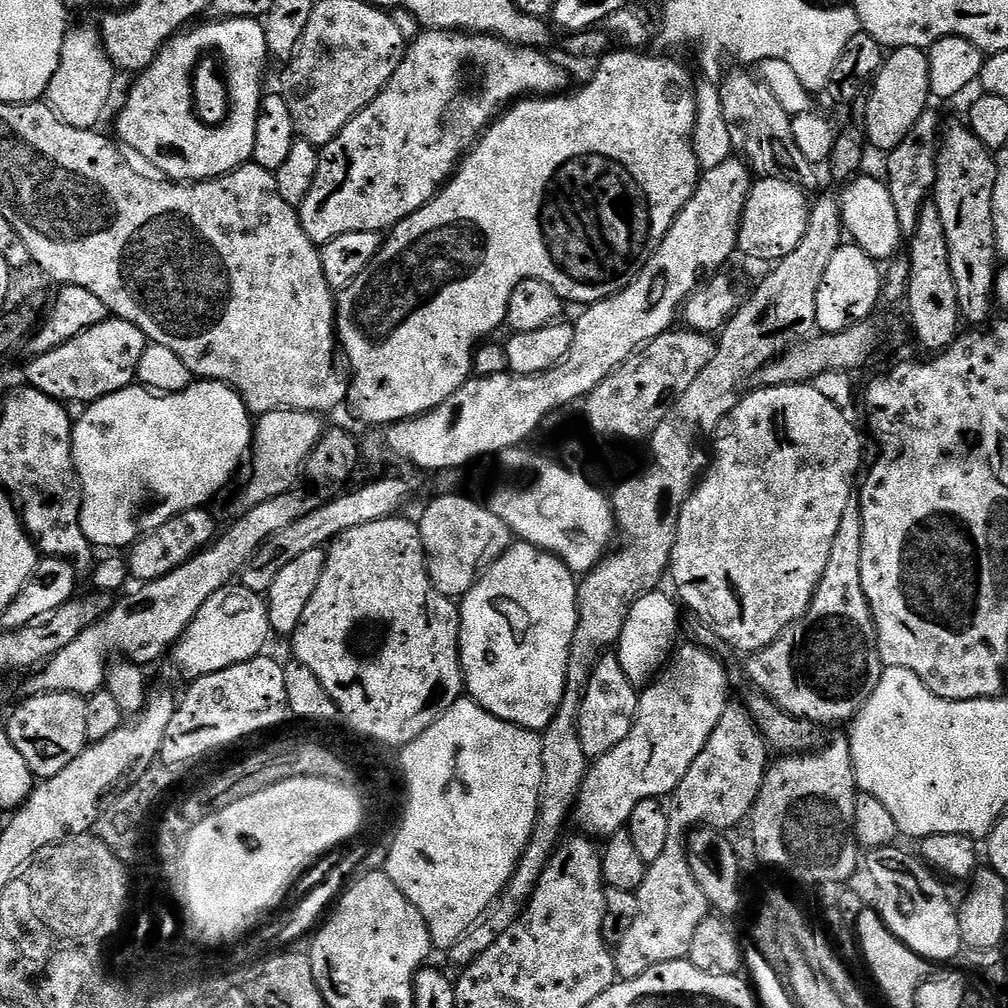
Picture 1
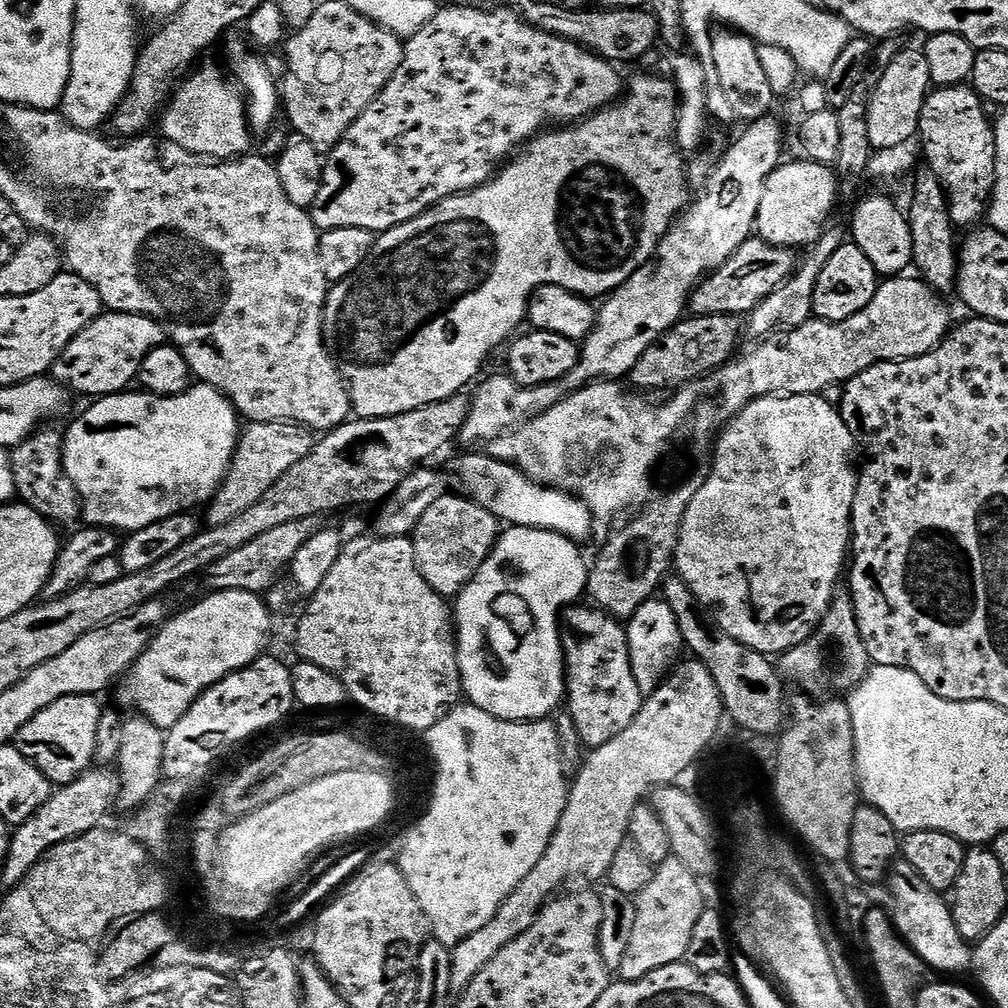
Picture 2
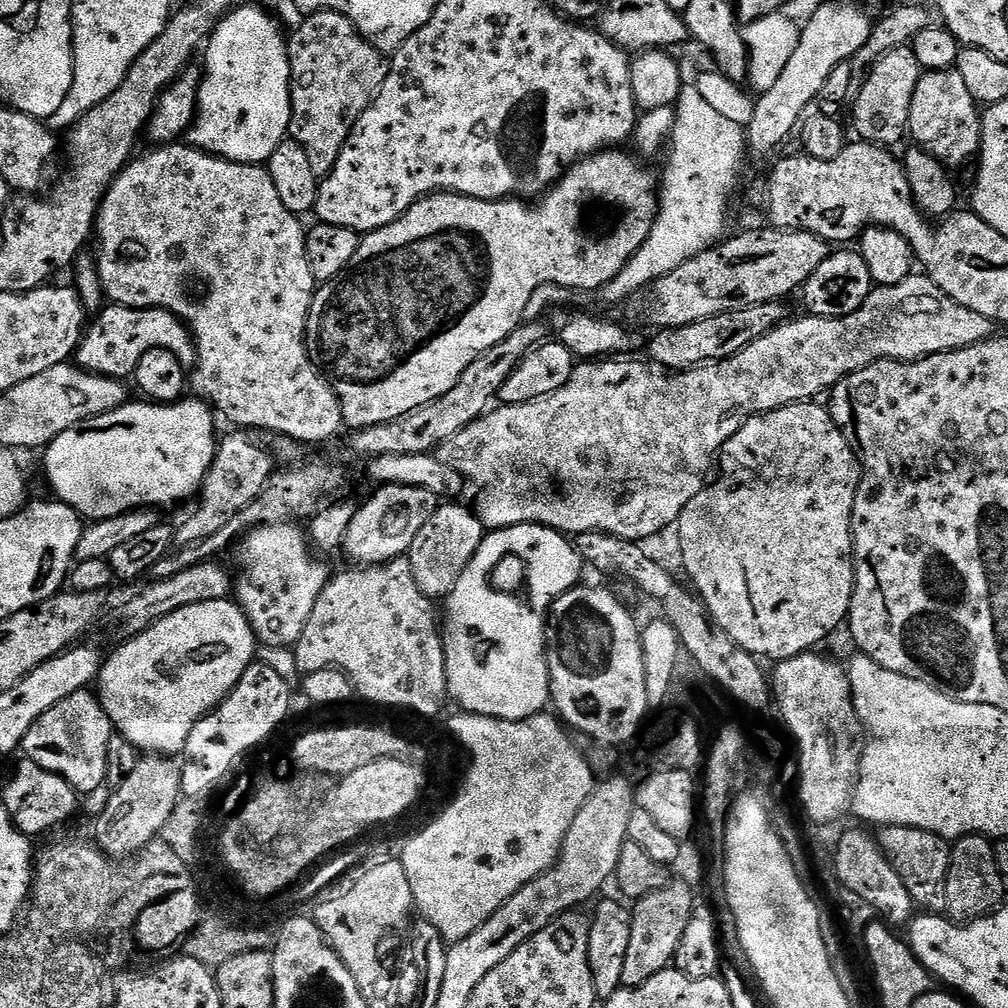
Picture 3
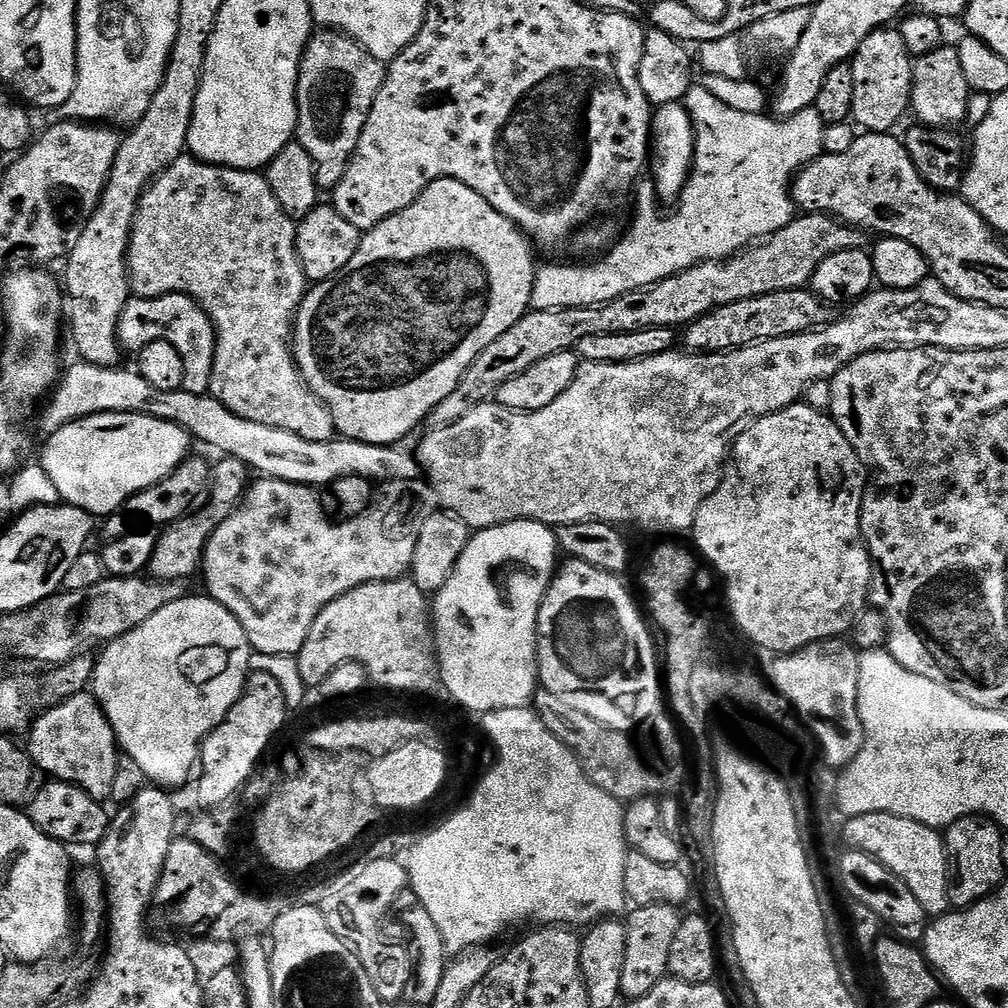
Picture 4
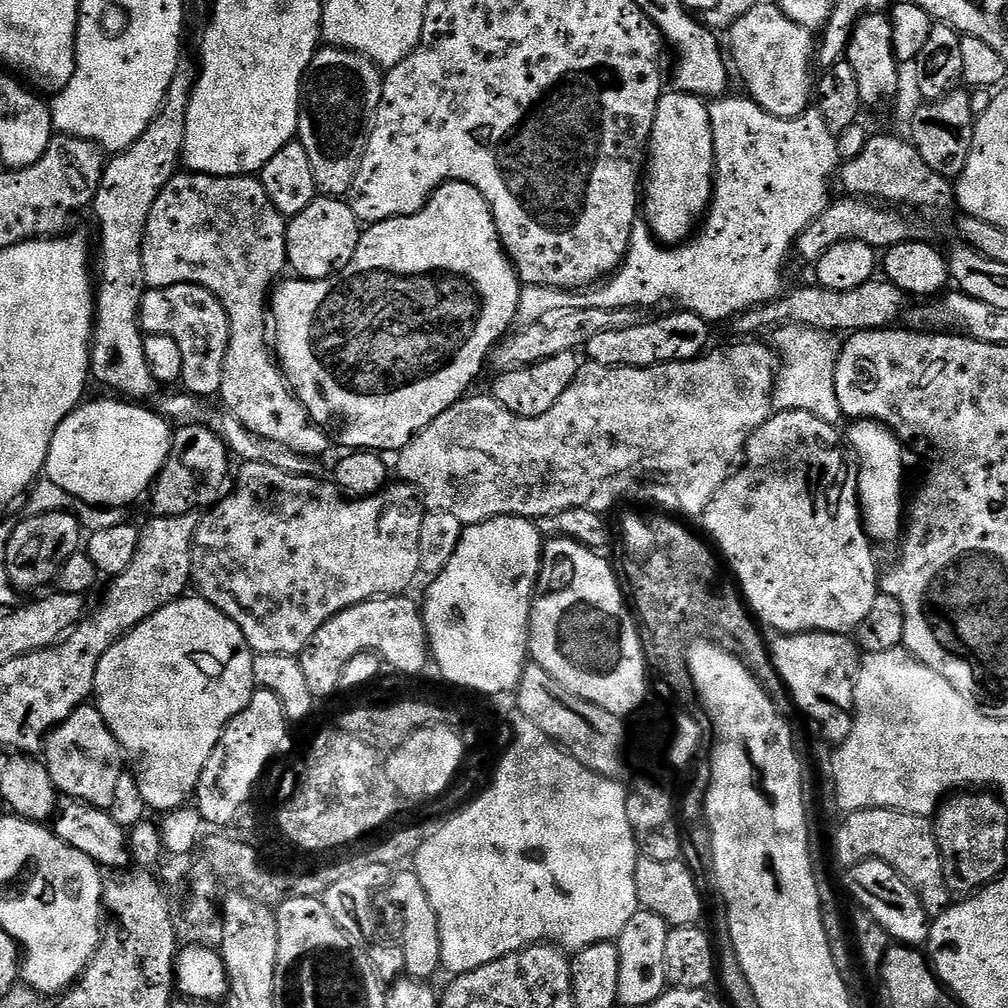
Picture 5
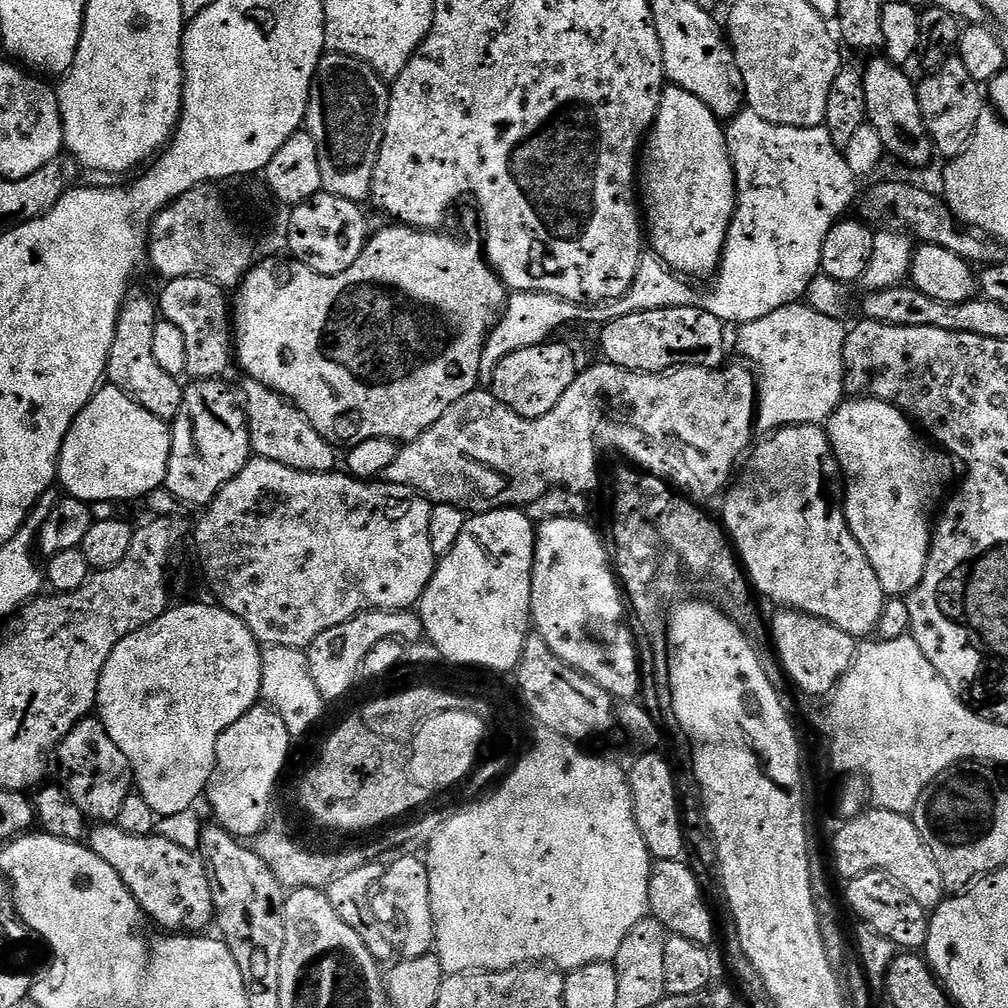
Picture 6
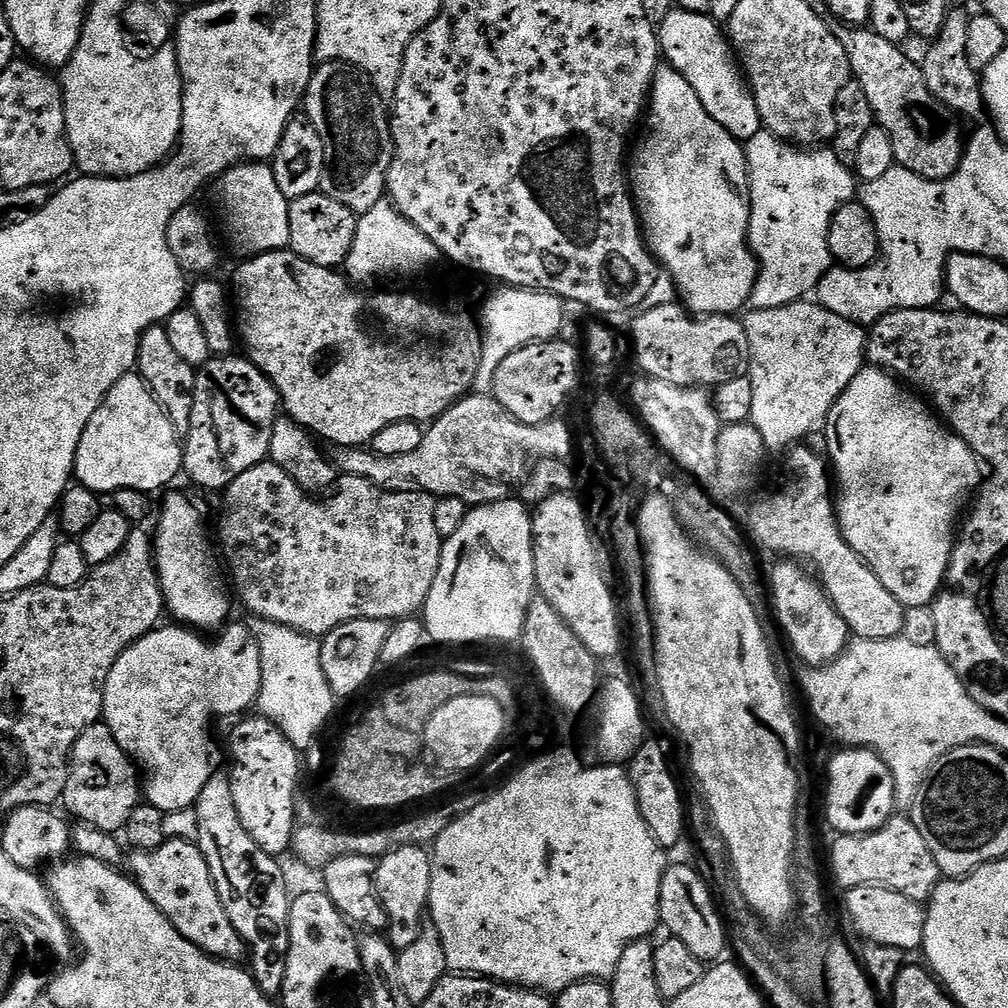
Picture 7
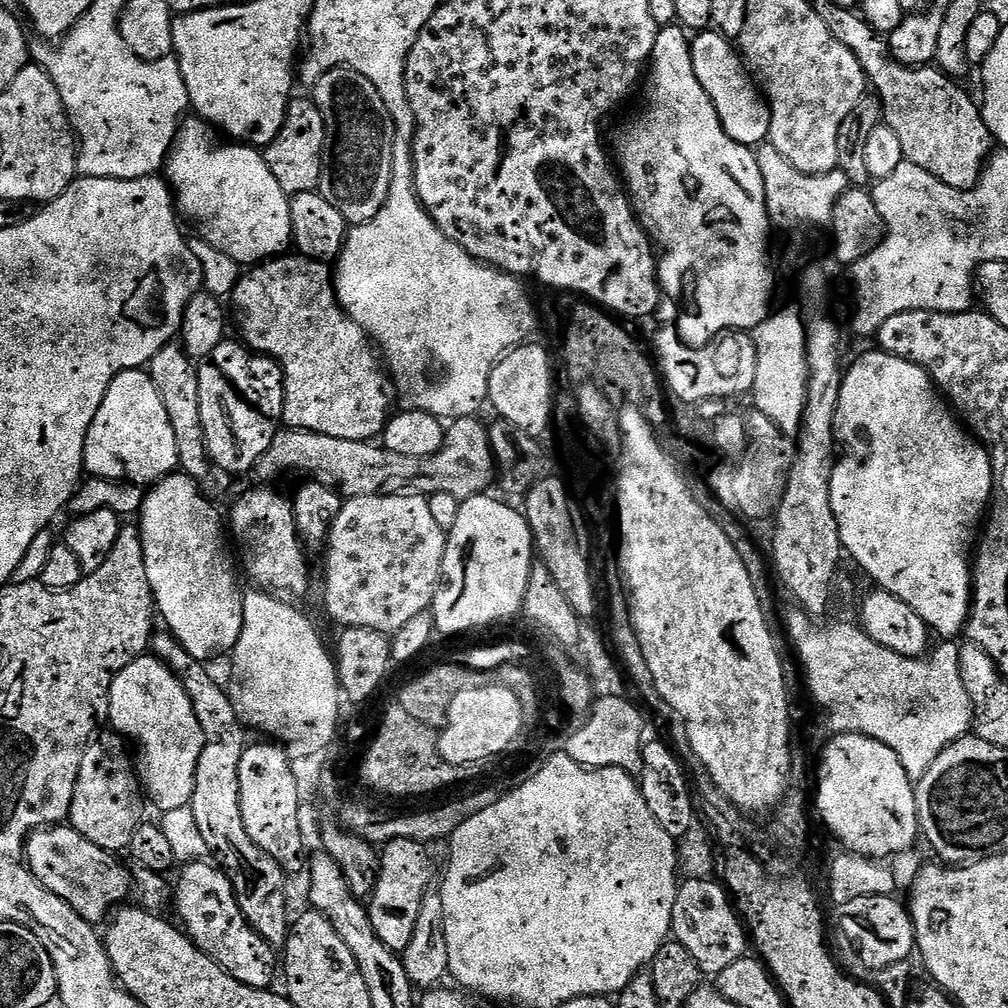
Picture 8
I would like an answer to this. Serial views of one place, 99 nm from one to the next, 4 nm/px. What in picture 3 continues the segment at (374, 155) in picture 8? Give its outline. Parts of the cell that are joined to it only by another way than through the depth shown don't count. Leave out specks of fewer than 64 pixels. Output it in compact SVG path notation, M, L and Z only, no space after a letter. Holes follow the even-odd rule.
M313 12L291 33L288 56L292 59L291 139L306 150L310 167L318 178L334 170L342 146L350 138L358 118L386 82L390 60L360 35L360 31L337 12Z

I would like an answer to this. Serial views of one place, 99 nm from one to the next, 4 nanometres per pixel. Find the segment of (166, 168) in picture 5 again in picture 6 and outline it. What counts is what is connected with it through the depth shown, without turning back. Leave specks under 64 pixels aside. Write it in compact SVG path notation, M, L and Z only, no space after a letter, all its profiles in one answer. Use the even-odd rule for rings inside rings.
M129 295L116 323L114 346L110 350L106 380L111 387L125 389L136 403L165 422L175 421L184 401L184 388L175 376L166 374L154 359L154 330L158 323L158 304L148 296Z

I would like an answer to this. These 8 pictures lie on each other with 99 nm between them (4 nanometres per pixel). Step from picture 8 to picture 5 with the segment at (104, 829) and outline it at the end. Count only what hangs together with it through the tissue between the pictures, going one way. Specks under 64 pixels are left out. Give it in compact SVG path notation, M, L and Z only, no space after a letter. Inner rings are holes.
M81 706L48 734L42 745L42 763L57 792L93 808L108 809L114 802L118 778L125 775L126 760L120 743L110 734L102 714L94 706Z

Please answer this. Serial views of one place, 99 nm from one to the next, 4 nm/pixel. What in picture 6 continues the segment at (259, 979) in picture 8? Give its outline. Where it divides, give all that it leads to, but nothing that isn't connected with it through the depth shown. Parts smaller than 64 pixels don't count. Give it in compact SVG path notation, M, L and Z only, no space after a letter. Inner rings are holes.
M100 822L87 833L87 847L91 848L102 862L114 866L118 878L134 894L141 910L149 921L157 920L161 929L172 934L200 934L207 924L216 919L214 894L210 873L196 852L182 850L174 842L166 842L158 834L131 836L115 823Z

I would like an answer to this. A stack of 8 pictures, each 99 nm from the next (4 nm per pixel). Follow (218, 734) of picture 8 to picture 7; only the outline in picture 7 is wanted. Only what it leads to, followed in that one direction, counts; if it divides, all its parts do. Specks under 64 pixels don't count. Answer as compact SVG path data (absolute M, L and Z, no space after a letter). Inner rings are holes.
M213 774L202 786L202 794L198 794L194 805L198 814L198 834L195 843L199 844L206 862L210 866L210 874L214 886L218 890L218 898L226 910L226 918L234 922L234 930L243 938L247 955L252 956L250 971L256 984L269 998L279 997L282 982L286 978L286 958L290 950L290 934L288 933L288 915L292 909L292 901L288 899L282 870L277 857L266 854L250 834L246 834L246 826L242 826L242 818L238 818L238 810L234 806L232 781L227 775Z

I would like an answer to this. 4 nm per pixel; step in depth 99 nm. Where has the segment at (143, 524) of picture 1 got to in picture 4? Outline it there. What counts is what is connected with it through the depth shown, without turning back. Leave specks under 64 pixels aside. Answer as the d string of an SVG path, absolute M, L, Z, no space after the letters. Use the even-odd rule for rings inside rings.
M107 412L87 416L62 426L62 430L51 433L44 444L44 453L38 464L44 468L58 488L61 501L72 504L93 518L107 518L119 510L134 494L146 492L150 486L165 480L175 472L183 460L189 459L190 437L183 428L158 418L150 418L133 412Z

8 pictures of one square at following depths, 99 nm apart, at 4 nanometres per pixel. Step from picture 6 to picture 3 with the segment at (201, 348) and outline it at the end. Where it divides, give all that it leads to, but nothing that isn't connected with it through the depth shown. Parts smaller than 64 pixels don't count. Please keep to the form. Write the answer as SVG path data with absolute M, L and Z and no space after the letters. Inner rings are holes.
M112 304L93 320L96 321L93 324L91 321L74 357L75 363L87 372L97 372L100 376L113 376L116 379L131 377L138 362L142 362L142 354L151 348L170 350L186 370L195 365L196 342L192 339L188 325L164 308L128 308L125 304Z

